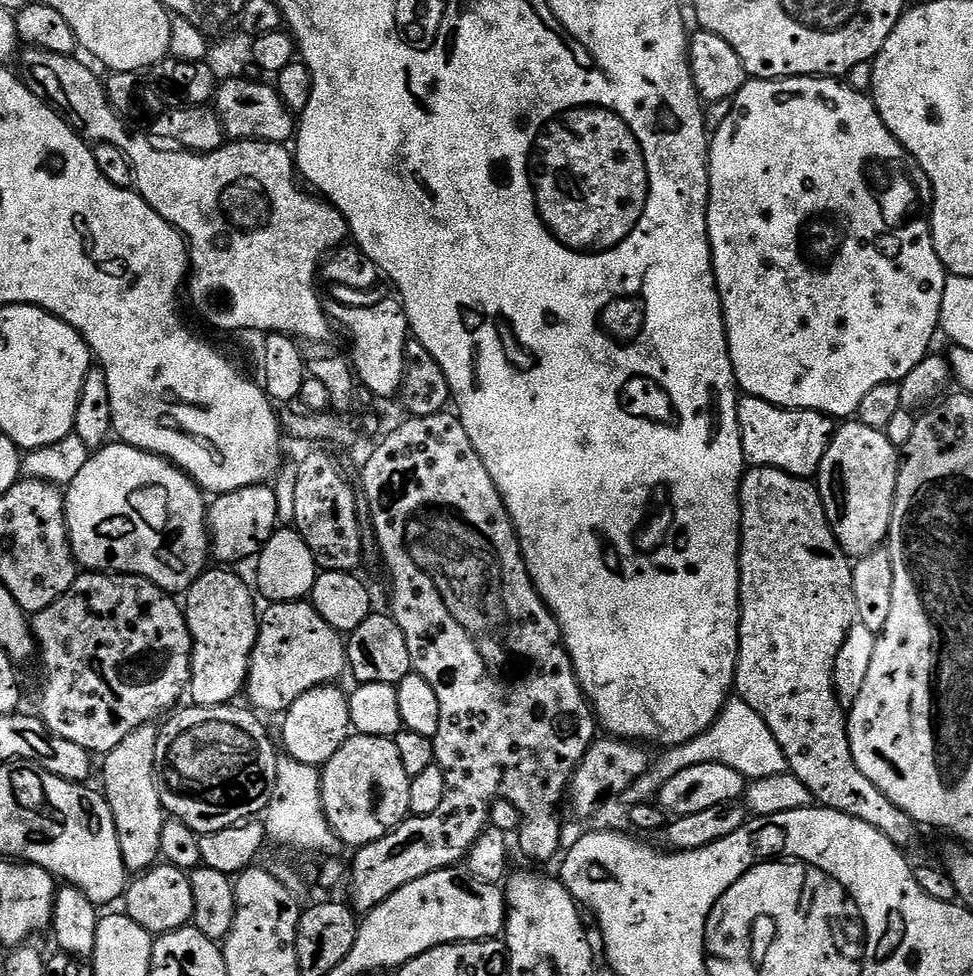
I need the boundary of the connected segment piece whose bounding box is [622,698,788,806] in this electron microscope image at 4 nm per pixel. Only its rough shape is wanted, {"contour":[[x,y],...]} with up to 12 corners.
{"contour":[[729,699],[698,738],[661,751],[625,805],[647,804],[662,786],[703,764],[749,781],[788,771],[770,726]]}

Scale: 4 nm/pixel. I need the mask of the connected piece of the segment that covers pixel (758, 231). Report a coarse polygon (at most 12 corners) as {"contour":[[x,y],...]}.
{"contour":[[745,79],[708,243],[741,393],[852,418],[938,335],[871,95]]}

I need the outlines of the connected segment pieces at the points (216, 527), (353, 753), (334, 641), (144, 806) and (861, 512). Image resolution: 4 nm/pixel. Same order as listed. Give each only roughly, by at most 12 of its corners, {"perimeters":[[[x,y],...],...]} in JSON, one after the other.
{"perimeters":[[[268,484],[221,492],[208,510],[217,561],[259,557],[278,530]],[[349,735],[320,777],[352,850],[410,815],[395,739]],[[311,603],[259,617],[246,685],[283,714],[348,667],[345,637]],[[155,723],[103,757],[122,862],[161,859],[166,813],[156,785]],[[835,429],[818,487],[850,558],[887,541],[898,448]]]}

